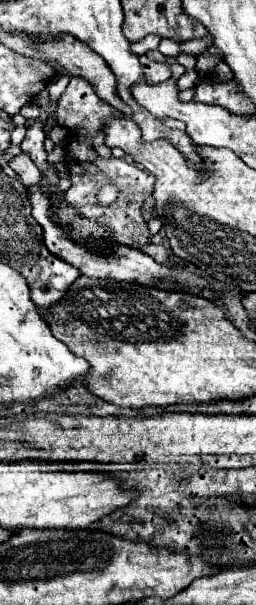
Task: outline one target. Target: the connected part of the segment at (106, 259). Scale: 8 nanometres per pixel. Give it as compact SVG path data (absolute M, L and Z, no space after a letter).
M40 183L30 185L28 187L28 195L30 195L30 203L32 203L32 217L44 229L44 243L46 243L48 251L54 253L56 257L60 257L62 261L74 265L82 275L96 277L96 279L106 279L106 281L140 283L140 285L148 285L148 287L154 285L154 287L168 289L168 291L186 291L186 293L200 295L204 299L216 301L216 291L212 289L212 283L208 279L204 279L204 277L200 277L196 273L190 273L186 269L176 269L176 267L160 265L152 257L144 255L138 249L124 247L124 245L120 245L116 251L108 249L108 253L88 253L88 249L80 249L80 245L76 245L76 241L68 241L68 237L64 237L64 233L60 233L60 229L56 229L56 225L52 225L52 219L48 217L50 201L48 201L48 197L44 197L44 193L40 193Z

